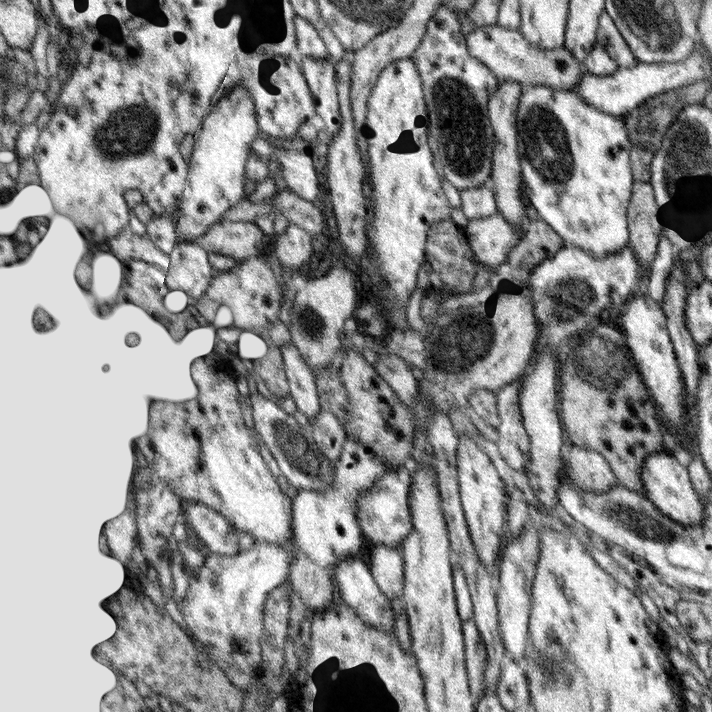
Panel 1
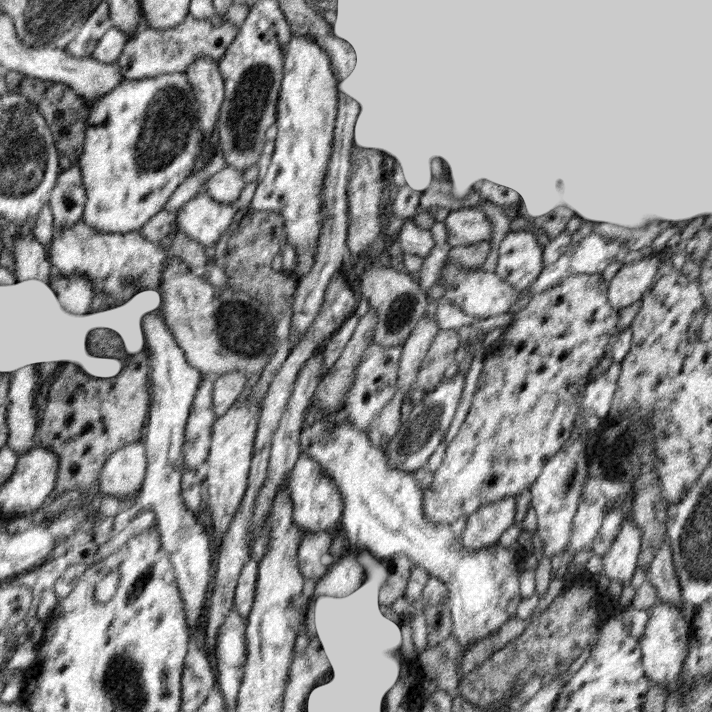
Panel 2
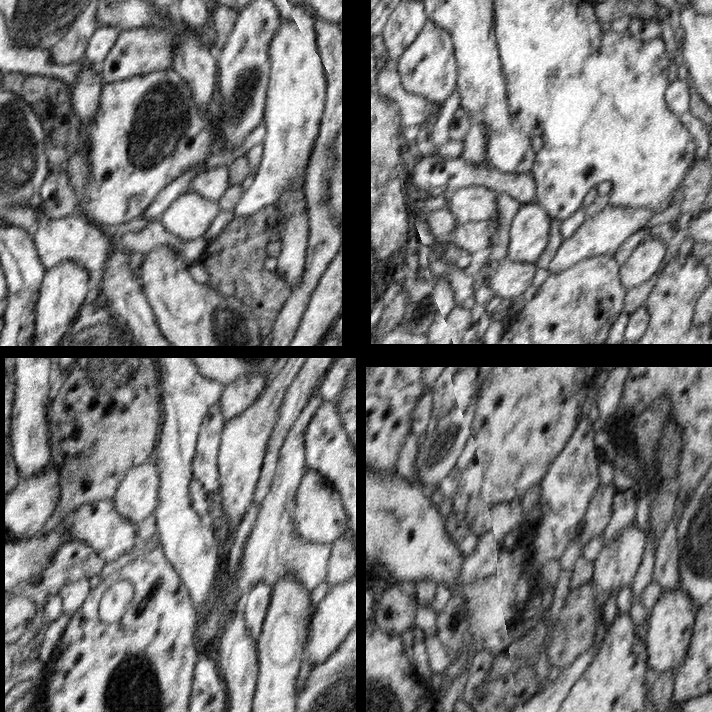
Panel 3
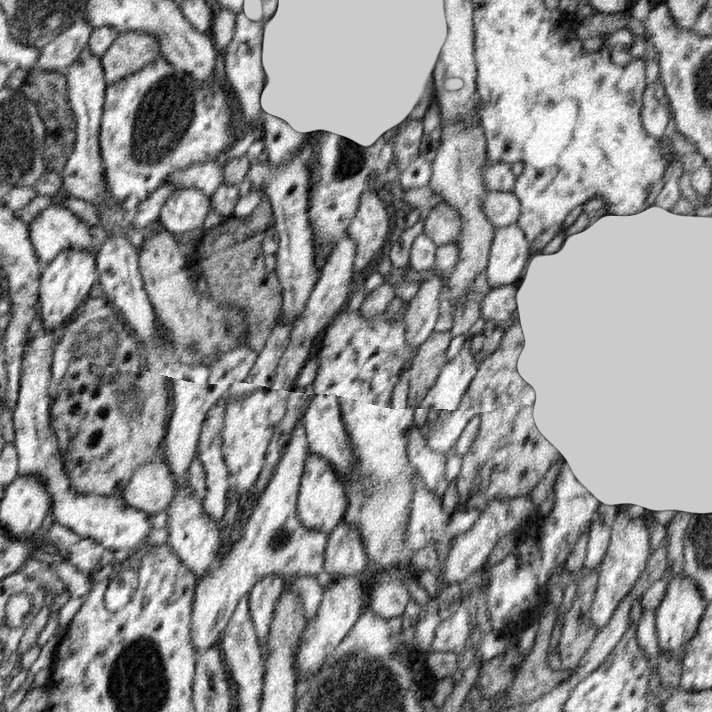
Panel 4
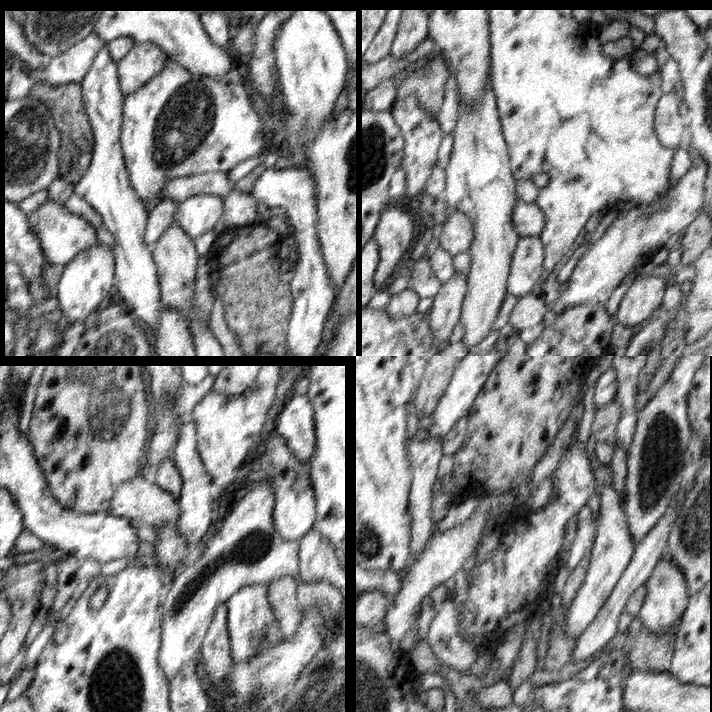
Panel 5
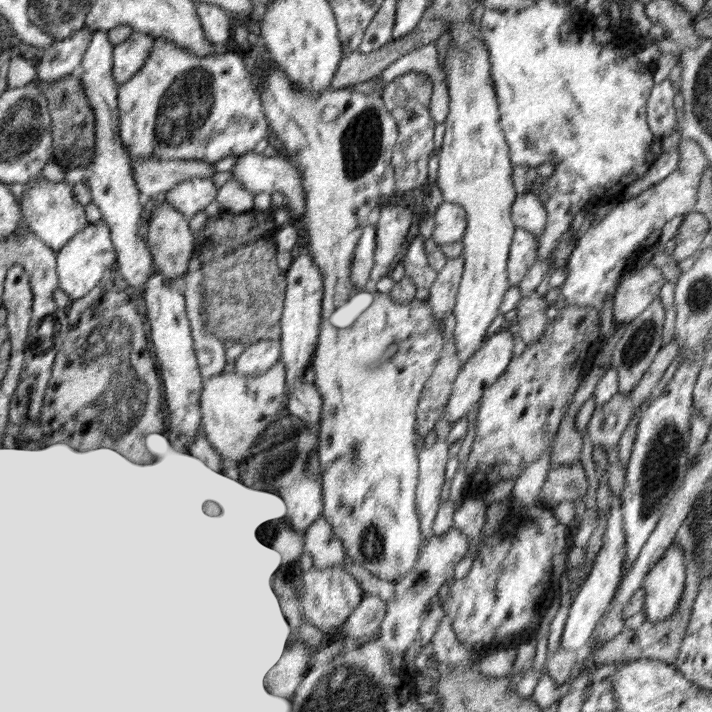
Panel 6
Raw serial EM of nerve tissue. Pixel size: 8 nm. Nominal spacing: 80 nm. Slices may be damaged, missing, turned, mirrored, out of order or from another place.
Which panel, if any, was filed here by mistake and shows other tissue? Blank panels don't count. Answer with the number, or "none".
none

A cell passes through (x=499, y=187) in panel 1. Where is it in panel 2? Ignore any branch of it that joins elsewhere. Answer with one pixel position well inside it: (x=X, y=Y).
(x=205, y=76)

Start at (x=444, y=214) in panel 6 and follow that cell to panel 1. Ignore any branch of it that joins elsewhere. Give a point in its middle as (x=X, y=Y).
(x=237, y=240)

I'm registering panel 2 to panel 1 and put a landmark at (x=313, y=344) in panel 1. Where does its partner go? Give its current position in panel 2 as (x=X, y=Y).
(x=394, y=332)

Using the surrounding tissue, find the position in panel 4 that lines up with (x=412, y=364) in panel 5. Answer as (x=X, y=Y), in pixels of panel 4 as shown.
(x=402, y=364)

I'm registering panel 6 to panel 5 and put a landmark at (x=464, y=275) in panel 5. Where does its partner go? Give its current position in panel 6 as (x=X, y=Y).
(x=458, y=266)

